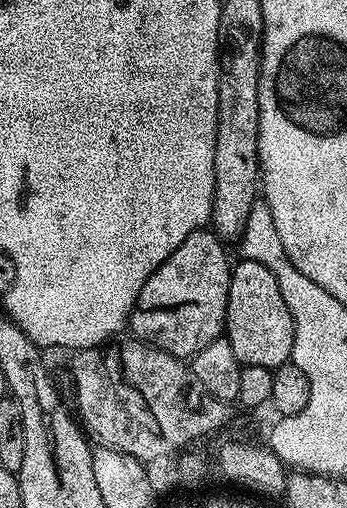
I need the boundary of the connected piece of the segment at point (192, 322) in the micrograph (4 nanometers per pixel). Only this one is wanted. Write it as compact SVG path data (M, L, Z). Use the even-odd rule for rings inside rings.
M202 228L191 232L191 236L155 268L133 304L132 337L182 360L192 359L199 348L207 348L211 340L222 337L231 261L221 246L224 246L222 239L212 229Z

